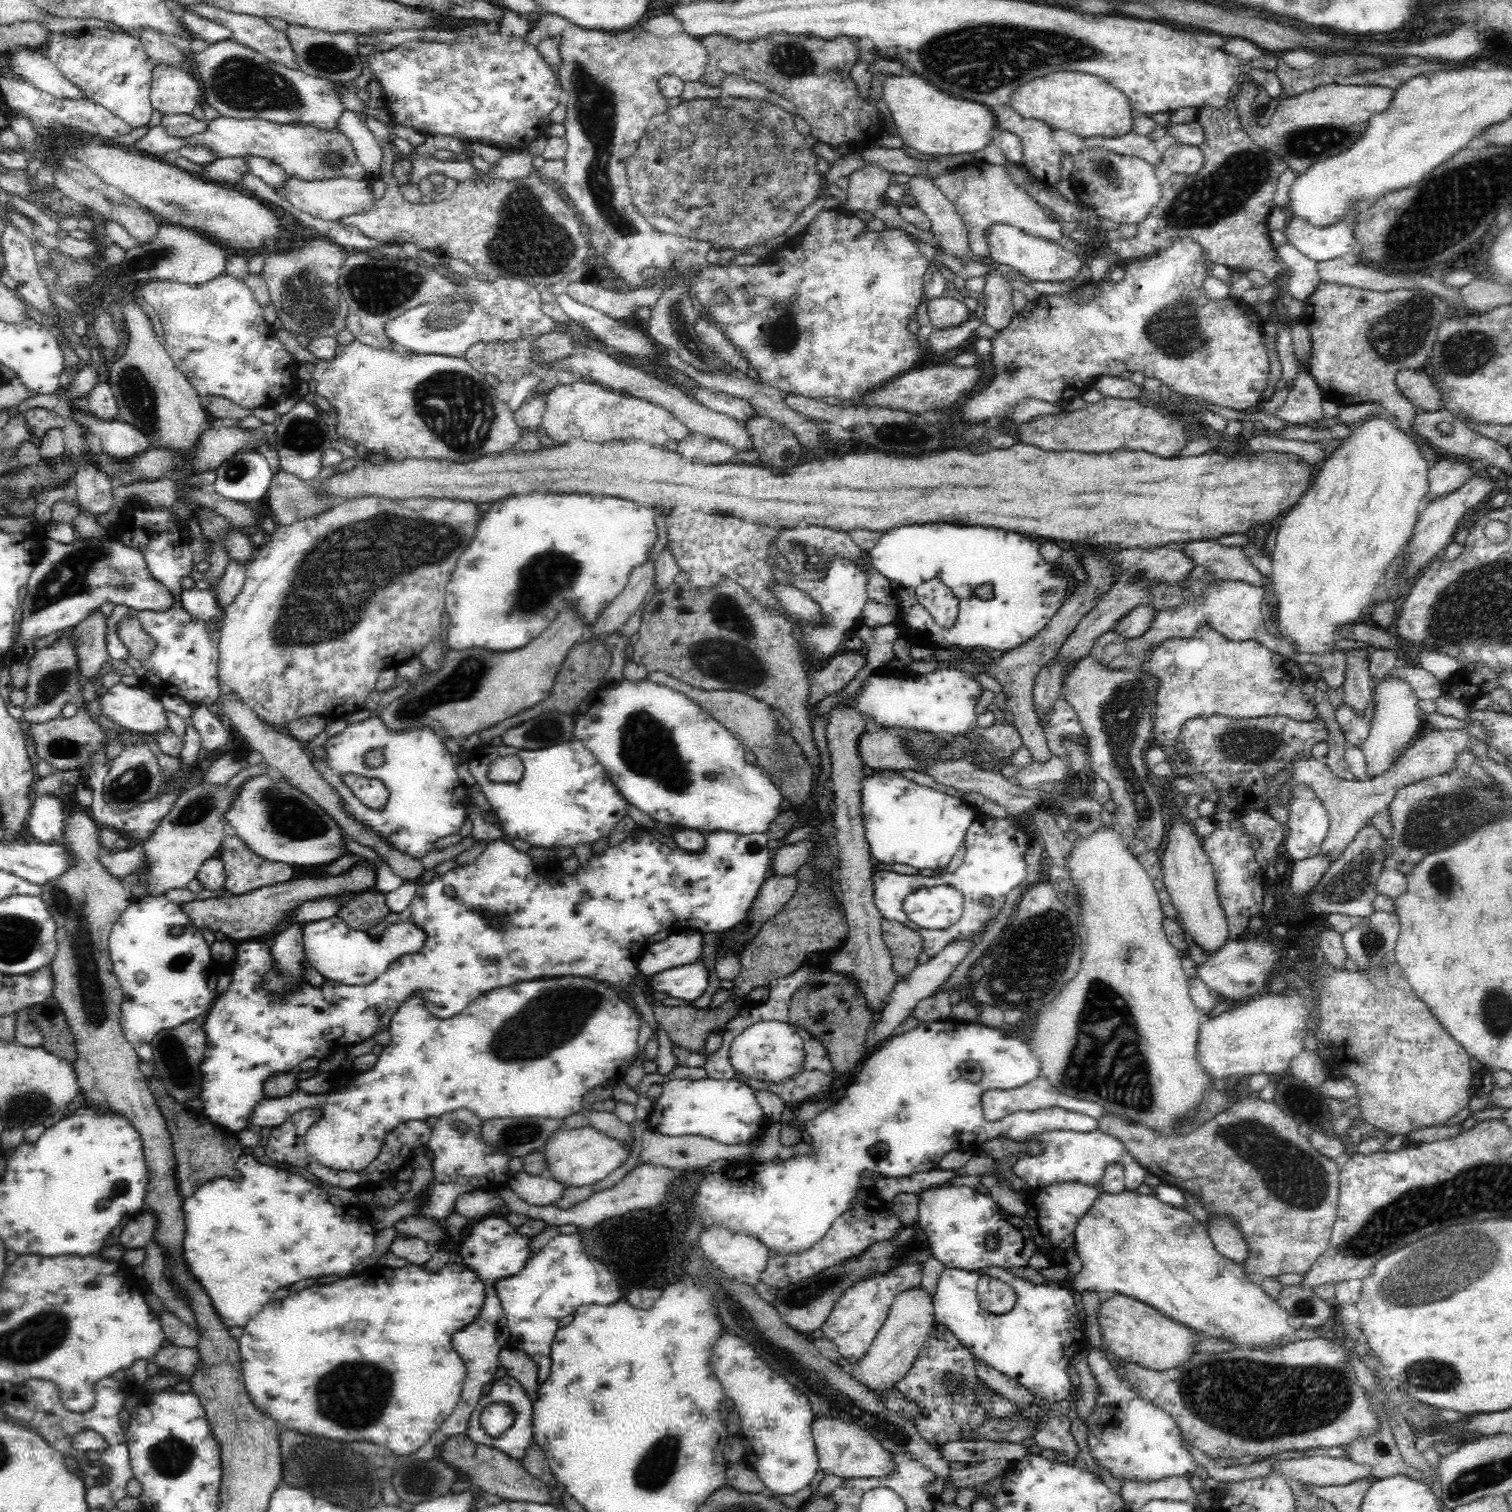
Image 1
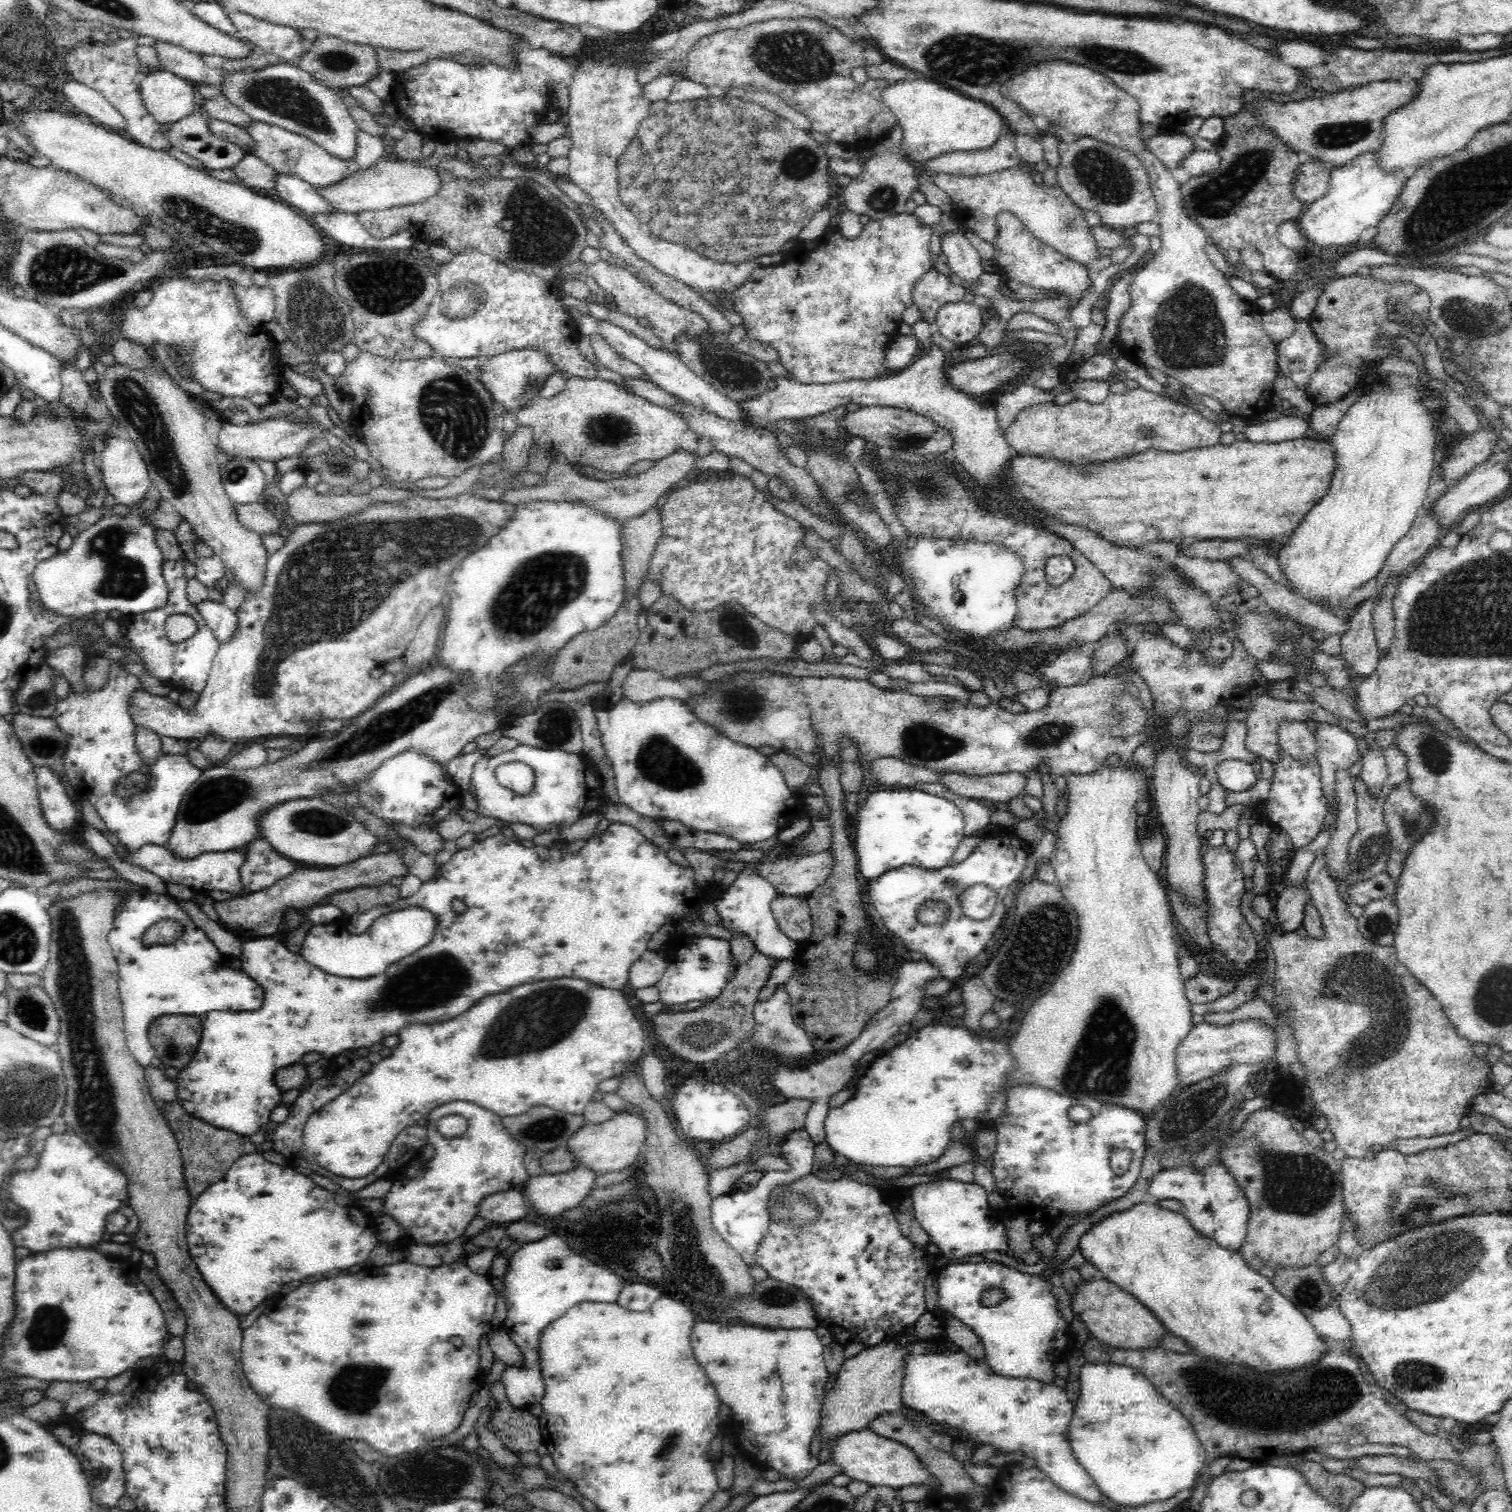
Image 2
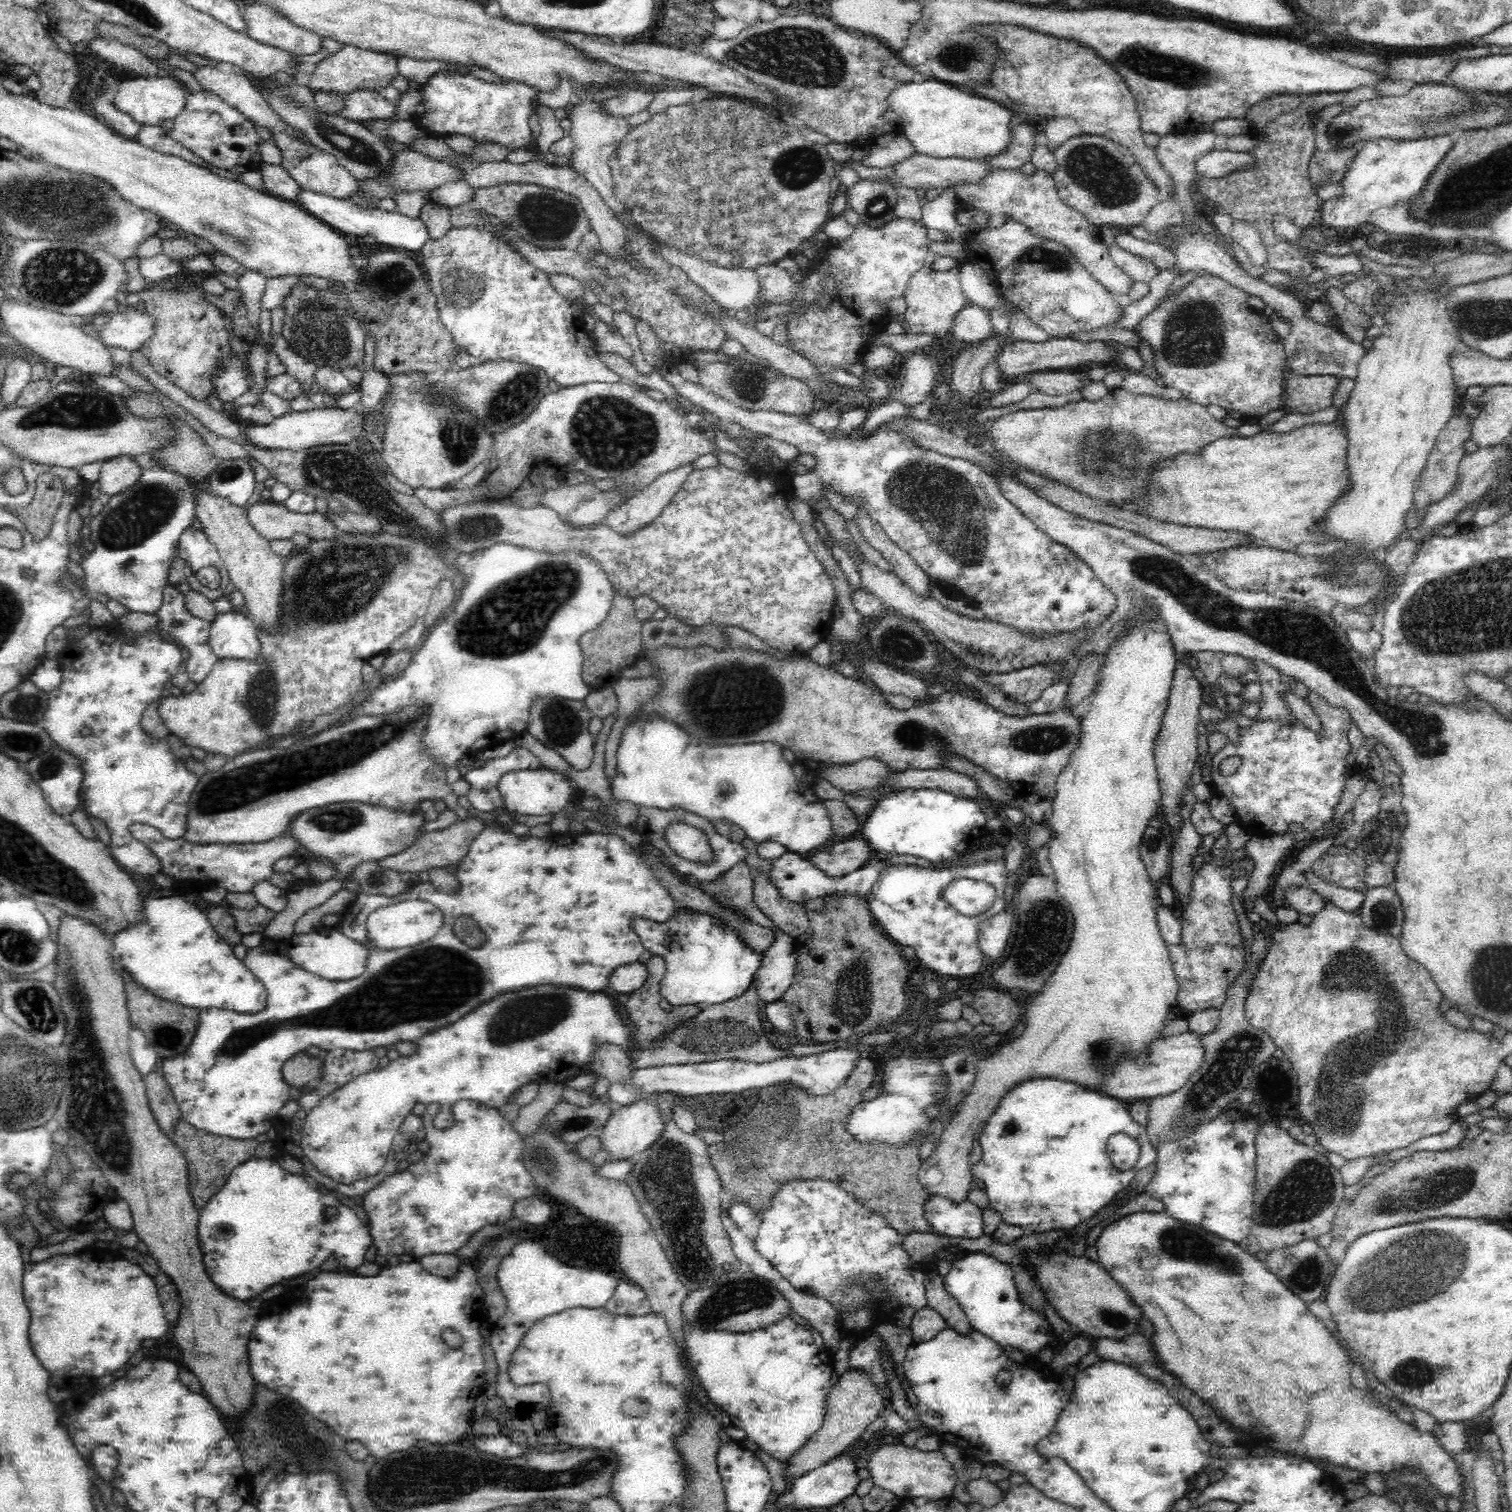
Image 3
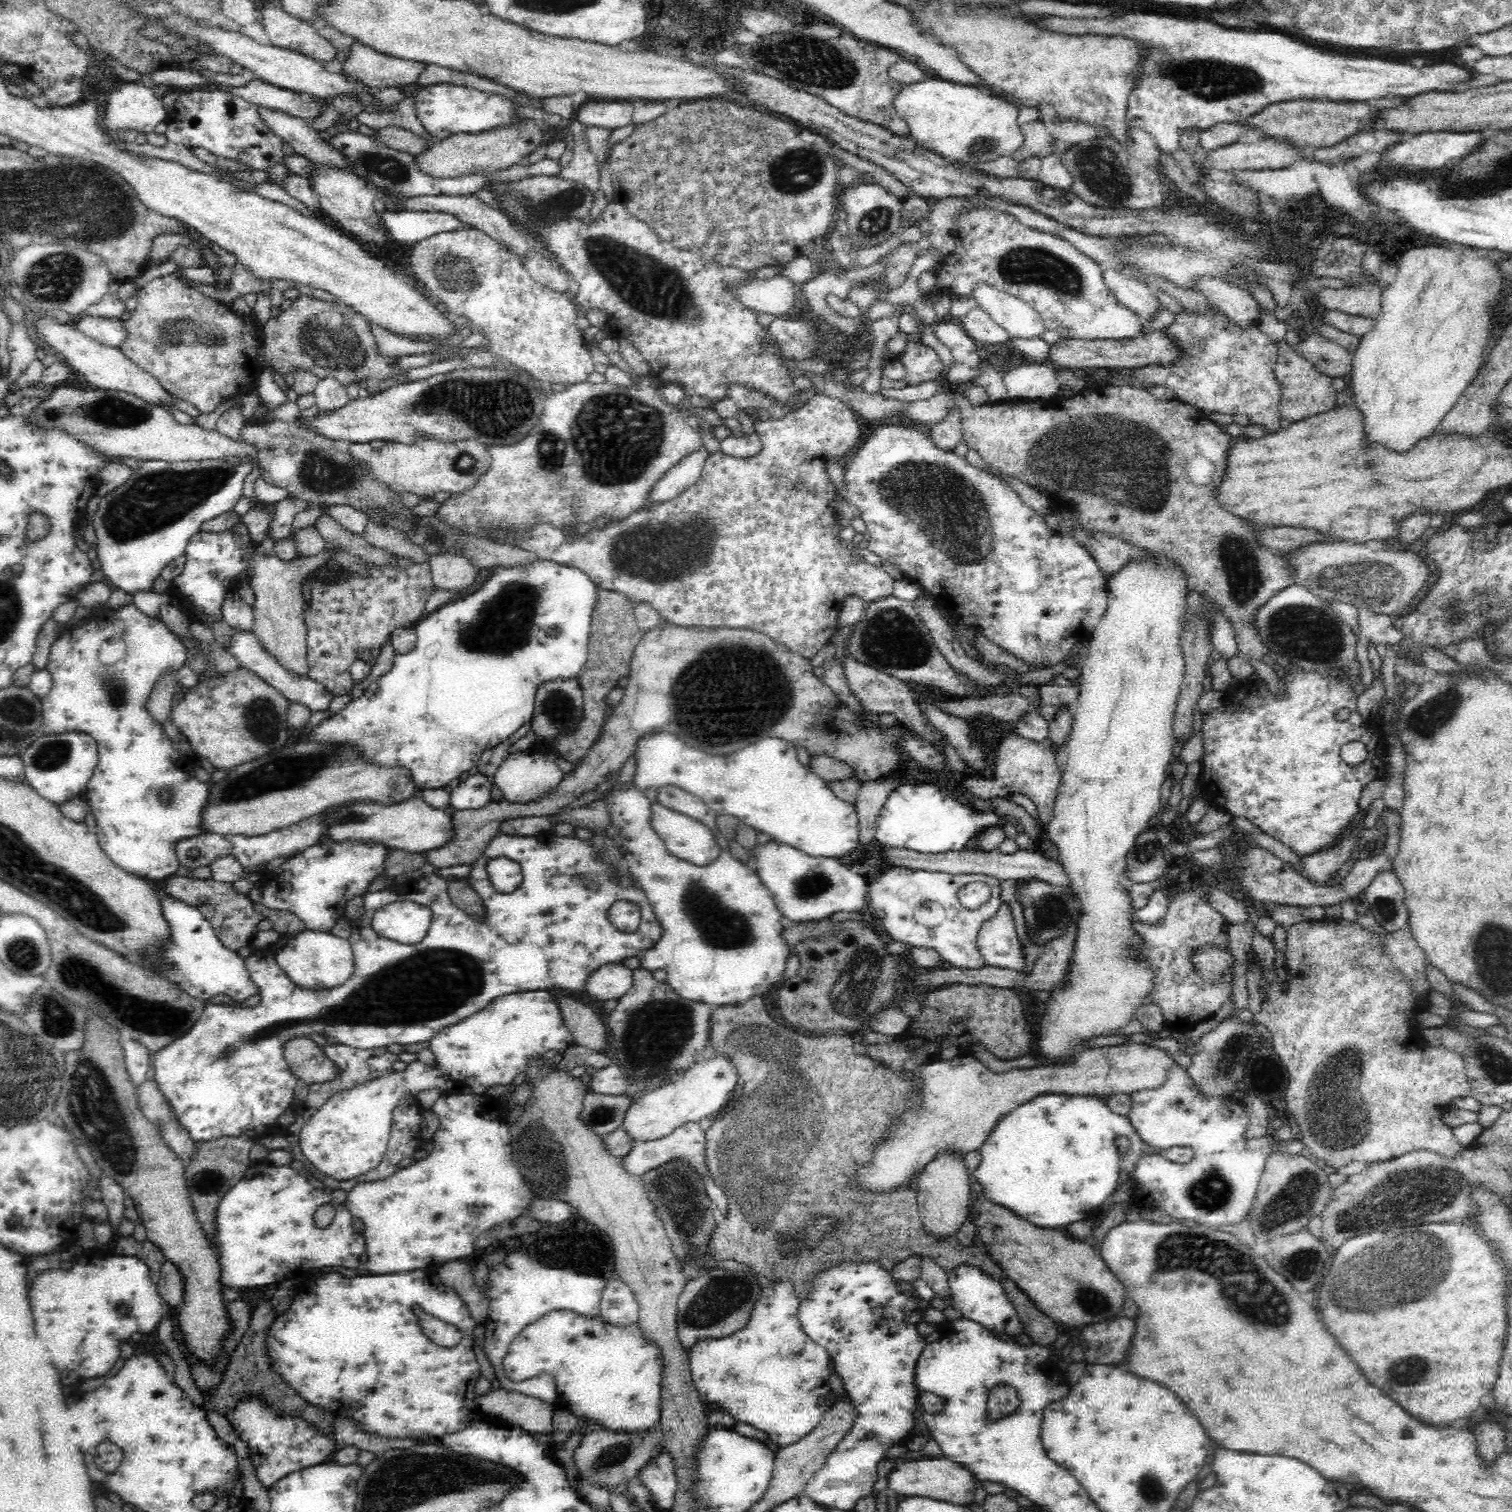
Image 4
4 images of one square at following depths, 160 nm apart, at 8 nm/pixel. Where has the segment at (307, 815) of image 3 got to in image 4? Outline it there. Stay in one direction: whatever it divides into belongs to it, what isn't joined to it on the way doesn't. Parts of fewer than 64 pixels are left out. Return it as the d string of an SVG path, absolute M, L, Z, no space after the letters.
M420 796L383 806L364 801L331 807L320 815L325 826L324 838L329 842L363 840L363 843L383 844L390 852L426 853L451 841L452 822L444 810L434 810Z

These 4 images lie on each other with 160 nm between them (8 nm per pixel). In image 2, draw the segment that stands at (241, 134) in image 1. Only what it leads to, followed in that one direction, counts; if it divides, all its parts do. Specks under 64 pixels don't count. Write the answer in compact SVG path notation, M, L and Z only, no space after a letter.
M252 121L245 126L238 127L246 129L252 137L252 144L244 152L256 155L265 164L272 166L277 174L296 175L315 188L318 186L326 188L335 185L358 170L354 160L342 161L341 158L330 154L307 136L290 132L285 128L258 121Z

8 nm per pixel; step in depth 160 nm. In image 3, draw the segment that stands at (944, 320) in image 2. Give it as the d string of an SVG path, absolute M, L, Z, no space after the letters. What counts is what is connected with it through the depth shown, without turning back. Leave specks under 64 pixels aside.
M978 305L964 306L952 318L949 331L954 341L978 343L994 336L994 331L988 313Z

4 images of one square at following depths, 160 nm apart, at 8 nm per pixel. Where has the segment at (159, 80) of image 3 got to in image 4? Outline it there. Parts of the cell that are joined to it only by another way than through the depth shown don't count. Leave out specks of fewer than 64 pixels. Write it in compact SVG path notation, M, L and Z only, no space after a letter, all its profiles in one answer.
M138 81L126 82L108 96L102 127L116 137L126 129L144 135L154 132L160 122L166 122L169 113L162 101L163 96L156 95L154 88Z

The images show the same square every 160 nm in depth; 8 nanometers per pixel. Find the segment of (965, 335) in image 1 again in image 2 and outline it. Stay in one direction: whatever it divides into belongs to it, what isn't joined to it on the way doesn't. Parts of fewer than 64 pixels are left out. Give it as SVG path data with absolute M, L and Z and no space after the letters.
M934 342L929 350L921 354L904 372L896 372L890 378L852 379L830 385L802 385L785 376L777 377L775 389L765 391L760 397L756 396L746 401L736 403L746 415L746 422L754 427L768 429L774 433L780 447L788 447L792 438L784 434L784 430L776 428L776 422L782 418L806 418L832 410L838 406L856 403L864 406L895 407L922 414L945 428L952 437L952 452L956 461L968 474L976 478L985 488L996 486L1000 488L1000 476L1011 464L1014 452L1007 440L998 429L998 421L994 408L986 408L972 400L963 391L958 391L948 382L944 374L945 352Z

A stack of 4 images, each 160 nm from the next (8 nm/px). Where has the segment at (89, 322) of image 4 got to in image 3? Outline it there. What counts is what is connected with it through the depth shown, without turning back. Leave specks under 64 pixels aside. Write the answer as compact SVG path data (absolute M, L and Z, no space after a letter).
M136 306L125 313L115 312L97 338L105 346L124 348L132 352L140 350L153 337L153 332L153 319Z

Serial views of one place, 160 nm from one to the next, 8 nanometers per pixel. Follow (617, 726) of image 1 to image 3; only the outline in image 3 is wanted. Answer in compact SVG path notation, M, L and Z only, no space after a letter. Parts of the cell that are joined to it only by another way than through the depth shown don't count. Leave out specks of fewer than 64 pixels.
M657 717L656 722L634 720L622 730L620 744L616 751L616 772L610 780L616 802L631 802L636 807L652 807L658 810L681 808L683 812L695 814L699 818L712 821L728 821L738 825L750 840L778 842L787 851L810 854L820 851L837 840L832 831L828 812L816 794L806 786L798 784L790 770L790 764L782 758L782 745L775 742L748 744L748 746L710 746L692 740L674 721L664 722Z

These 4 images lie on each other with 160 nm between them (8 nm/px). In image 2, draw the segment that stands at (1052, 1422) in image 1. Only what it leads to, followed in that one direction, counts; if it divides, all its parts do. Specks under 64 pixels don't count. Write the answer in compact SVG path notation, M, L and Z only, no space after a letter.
M920 1342L905 1356L905 1375L901 1399L904 1407L919 1410L929 1421L938 1422L948 1429L960 1428L960 1434L974 1444L990 1444L1000 1452L1024 1452L1036 1460L1036 1466L1057 1485L1057 1488L1088 1502L1104 1501L1096 1481L1073 1456L1069 1447L1069 1423L1075 1407L1070 1404L1065 1391L1039 1379L1008 1378L997 1375L987 1363L971 1359L951 1343L932 1344Z

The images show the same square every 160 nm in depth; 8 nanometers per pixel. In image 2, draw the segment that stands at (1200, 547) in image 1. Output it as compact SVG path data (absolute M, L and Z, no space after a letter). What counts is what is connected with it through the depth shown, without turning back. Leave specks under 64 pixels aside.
M1246 554L1232 556L1224 561L1232 567L1232 573L1236 573L1240 579L1246 581L1246 583L1258 590L1259 596L1264 598L1264 601L1266 601L1265 604L1273 612L1284 614L1286 617L1292 618L1293 621L1300 622L1301 625L1309 626L1310 629L1322 630L1327 636L1342 636L1347 631L1349 627L1347 626L1348 618L1336 616L1318 604L1313 604L1309 602L1308 599L1302 599L1302 597L1294 595L1288 586L1277 583L1272 577L1269 577L1265 571L1254 567L1252 560Z

